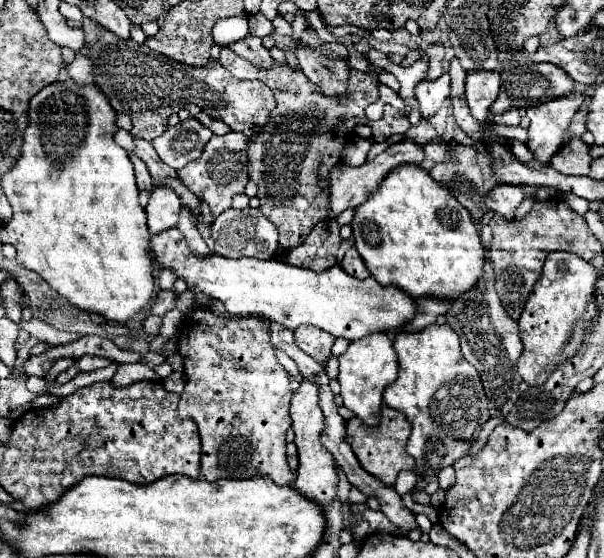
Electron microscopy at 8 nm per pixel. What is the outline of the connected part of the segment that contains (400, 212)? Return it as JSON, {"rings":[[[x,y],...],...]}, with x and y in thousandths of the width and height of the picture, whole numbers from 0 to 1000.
{"rings":[[[671,294],[644,308],[624,344],[591,369],[581,405],[588,441],[614,495],[631,513],[657,513],[684,534],[717,530],[753,538],[796,502],[806,444],[776,376],[697,297]]]}

